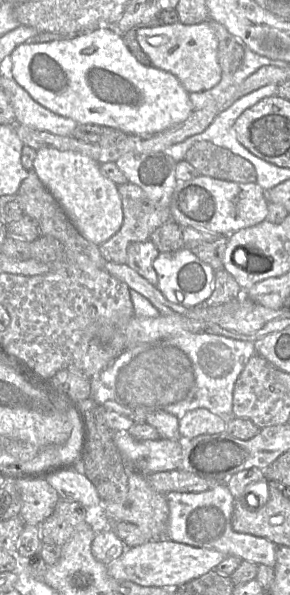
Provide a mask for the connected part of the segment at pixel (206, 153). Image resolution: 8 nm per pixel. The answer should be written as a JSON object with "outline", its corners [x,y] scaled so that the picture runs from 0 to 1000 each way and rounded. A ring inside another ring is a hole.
{"outline":[[[724,237],[669,242],[645,254],[634,269],[700,296],[821,308],[876,308],[886,303],[886,291],[866,272]]]}

